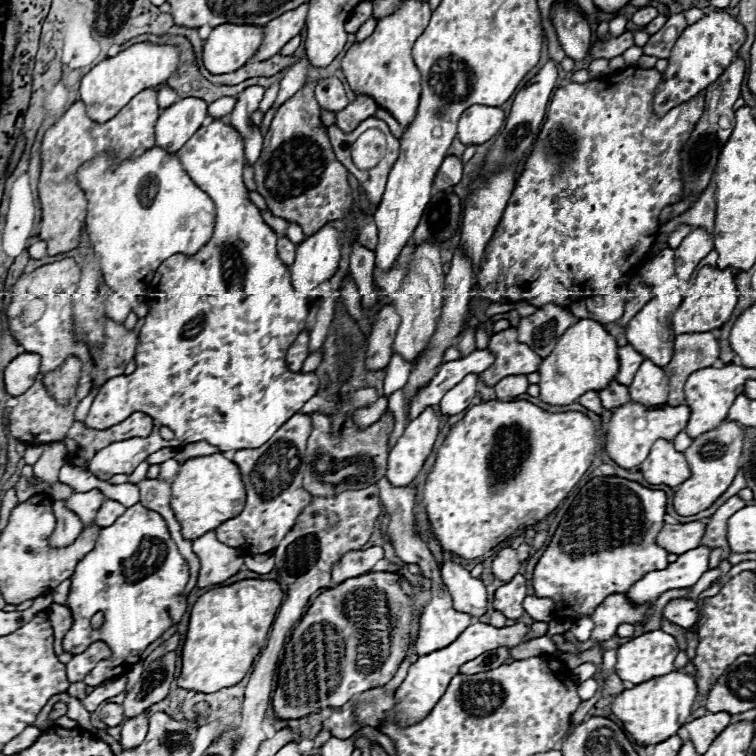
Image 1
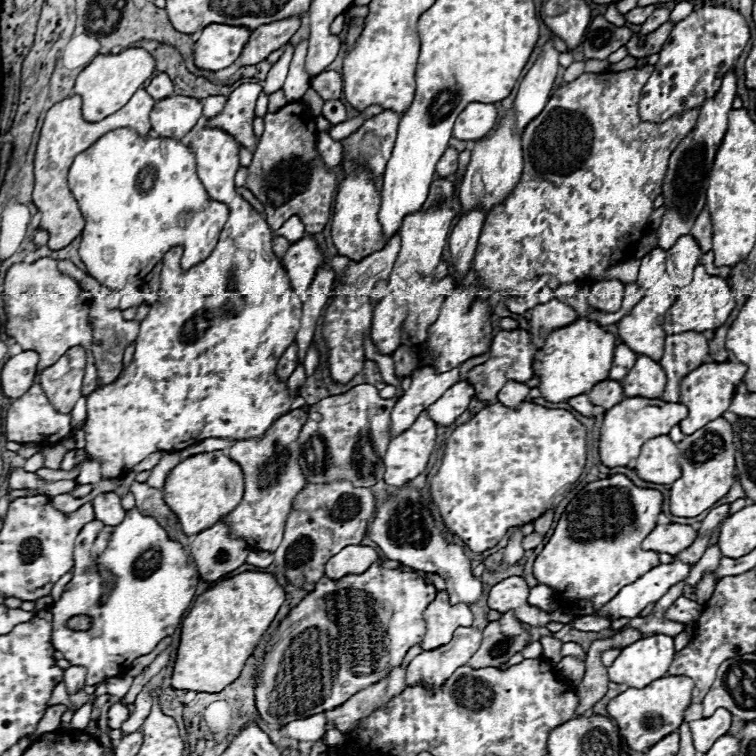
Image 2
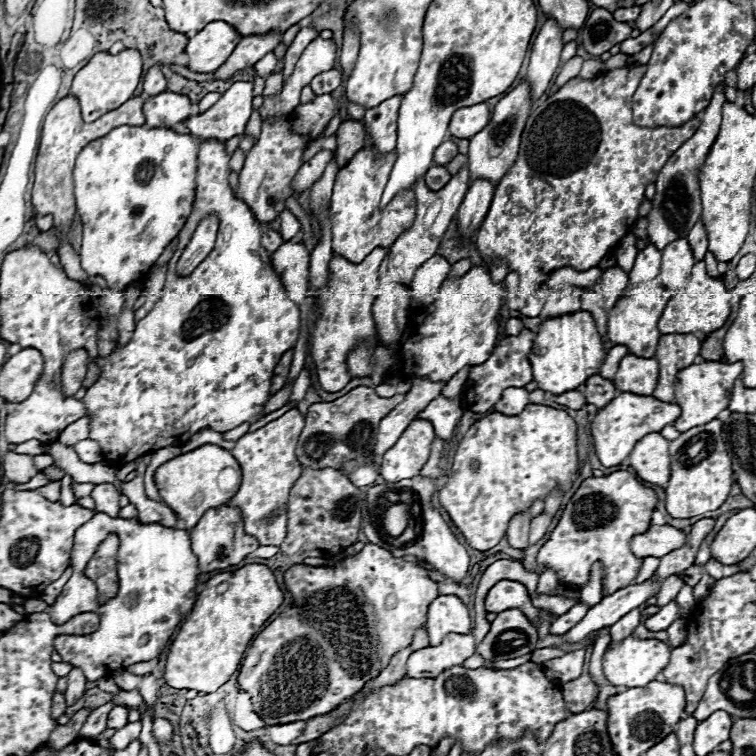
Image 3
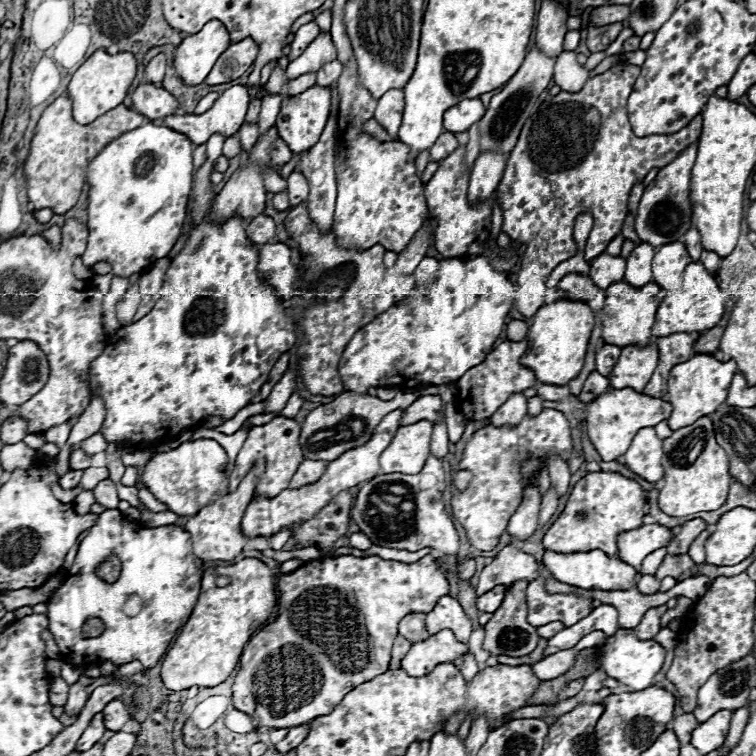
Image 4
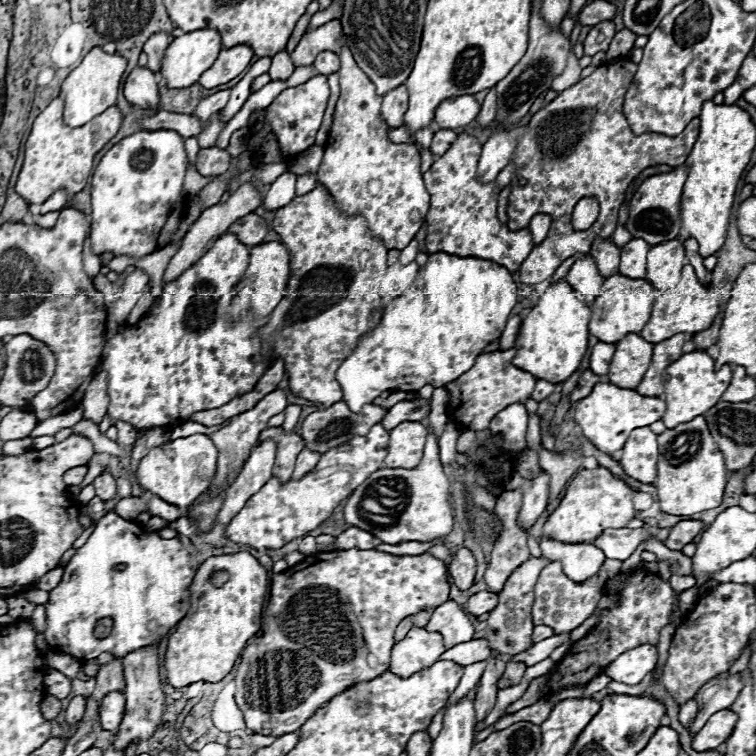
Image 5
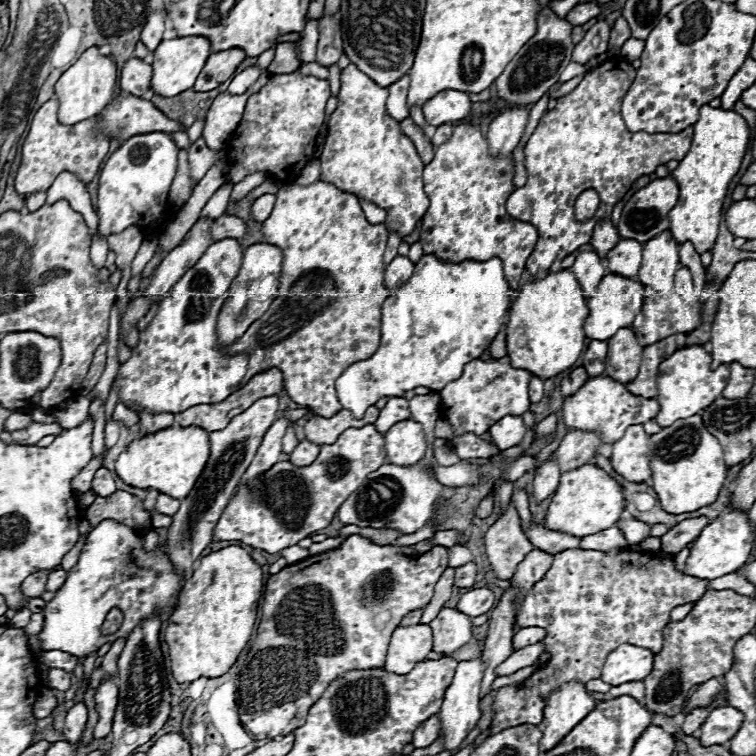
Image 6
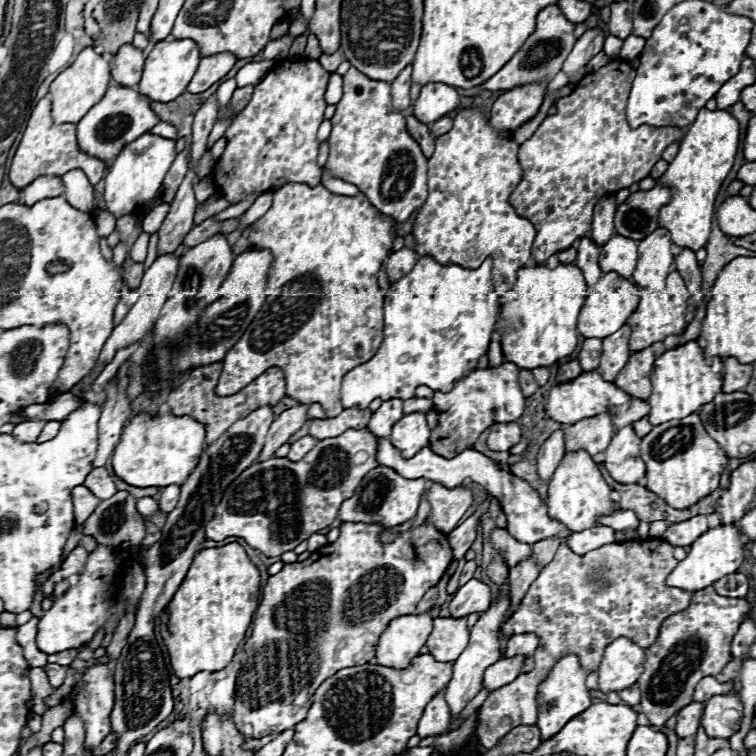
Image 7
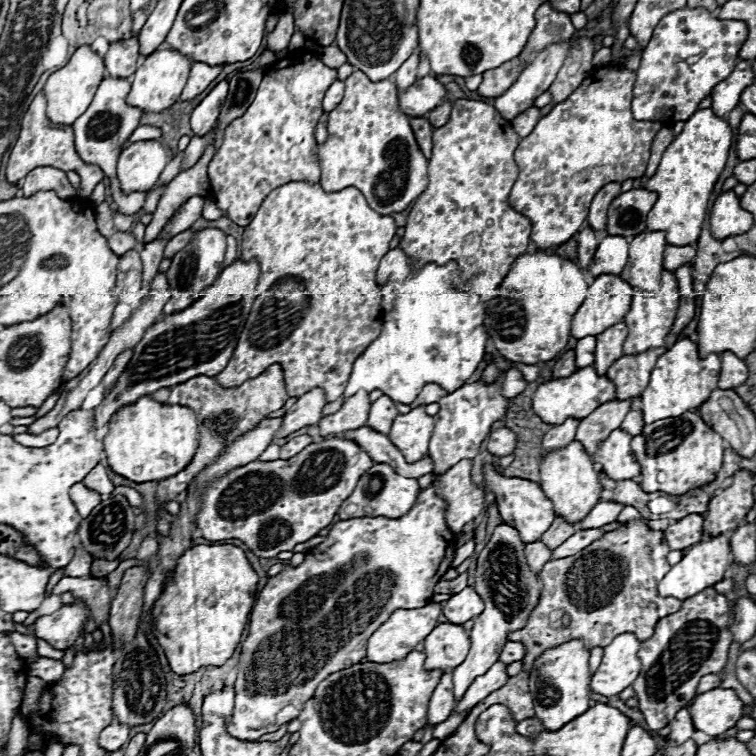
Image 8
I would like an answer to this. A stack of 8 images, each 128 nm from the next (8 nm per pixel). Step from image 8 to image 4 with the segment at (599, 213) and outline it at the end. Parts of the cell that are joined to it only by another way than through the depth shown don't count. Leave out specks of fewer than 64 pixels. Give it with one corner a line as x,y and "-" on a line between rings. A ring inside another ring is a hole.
600,254
590,262
590,266
592,266
590,278
592,278
592,282
596,282
596,286
600,286
600,290
608,290
608,286
612,286
612,282
624,280
626,260
622,260
620,256

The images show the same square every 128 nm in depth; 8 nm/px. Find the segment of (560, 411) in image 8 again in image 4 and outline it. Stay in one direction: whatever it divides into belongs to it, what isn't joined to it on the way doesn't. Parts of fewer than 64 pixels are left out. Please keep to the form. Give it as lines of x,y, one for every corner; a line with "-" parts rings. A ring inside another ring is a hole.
632,388
608,390
600,398
590,402
588,406
590,406
588,416
586,416
588,436
590,436
594,448
598,450
598,454
604,462
618,460
628,450
632,438
636,436
636,430
640,430
644,426
656,426
662,420
668,420
670,414
672,414
672,404
670,402
634,392

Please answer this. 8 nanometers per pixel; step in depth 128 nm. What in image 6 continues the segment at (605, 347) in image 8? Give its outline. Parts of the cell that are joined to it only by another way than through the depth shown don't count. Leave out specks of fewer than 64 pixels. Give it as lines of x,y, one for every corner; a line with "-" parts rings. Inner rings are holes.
620,328
608,340
608,356
604,376
618,380
622,384
632,382
640,370
642,362
642,346
636,342
636,336
630,328

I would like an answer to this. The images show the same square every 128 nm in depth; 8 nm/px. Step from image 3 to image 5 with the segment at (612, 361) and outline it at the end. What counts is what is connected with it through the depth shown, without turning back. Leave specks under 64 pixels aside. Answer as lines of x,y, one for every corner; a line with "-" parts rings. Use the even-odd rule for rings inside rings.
598,342
598,344
592,348
592,354
590,354
590,368
592,368
592,372
598,374
598,376
606,376
614,352
616,352
616,346
614,346
614,344

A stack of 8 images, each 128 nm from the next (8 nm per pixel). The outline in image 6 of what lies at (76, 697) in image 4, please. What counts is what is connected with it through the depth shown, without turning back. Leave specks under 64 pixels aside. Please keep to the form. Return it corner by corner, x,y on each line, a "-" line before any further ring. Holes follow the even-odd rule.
80,702
68,710
68,714
64,718
64,736
68,742
74,742
74,744
80,742
86,720
88,720
88,710
86,710
84,702

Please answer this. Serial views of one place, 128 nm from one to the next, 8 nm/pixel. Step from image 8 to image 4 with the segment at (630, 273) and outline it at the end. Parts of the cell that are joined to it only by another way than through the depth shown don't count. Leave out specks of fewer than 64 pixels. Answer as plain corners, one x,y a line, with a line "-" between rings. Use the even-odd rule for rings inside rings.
672,242
668,246
656,248
656,256
652,262
656,286
664,290
678,290
684,278
684,270
690,262
692,260
682,242

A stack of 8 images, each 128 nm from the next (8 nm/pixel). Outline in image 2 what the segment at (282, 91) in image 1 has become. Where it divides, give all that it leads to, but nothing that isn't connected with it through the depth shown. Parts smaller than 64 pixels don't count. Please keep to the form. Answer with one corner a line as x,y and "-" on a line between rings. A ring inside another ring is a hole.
302,40
296,50
294,50
294,58
292,58
292,64
290,64
290,72
288,72
288,78
282,86
284,90
284,96
288,102
294,102
294,100
300,100
306,90
310,88
310,74
304,70
304,62
306,62
306,48
308,48
308,42

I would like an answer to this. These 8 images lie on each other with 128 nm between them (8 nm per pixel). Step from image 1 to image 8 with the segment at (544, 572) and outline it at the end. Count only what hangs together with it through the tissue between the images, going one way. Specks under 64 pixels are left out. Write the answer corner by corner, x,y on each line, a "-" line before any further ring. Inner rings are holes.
576,440
544,456
540,462
540,476
542,476
542,490
548,496
548,500
554,504
556,516
568,518
568,522
572,524
582,522
588,516
588,512
600,502
600,492
602,492
600,472
594,470
594,462
590,454

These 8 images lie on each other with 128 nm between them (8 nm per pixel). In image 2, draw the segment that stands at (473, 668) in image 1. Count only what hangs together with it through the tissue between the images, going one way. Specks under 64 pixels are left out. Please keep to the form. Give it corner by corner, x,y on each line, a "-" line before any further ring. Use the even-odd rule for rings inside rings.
504,612
500,620
490,622
484,628
484,640
480,650
468,660
468,666
476,668
498,668
506,664
516,652
530,642
528,632
520,626
512,612

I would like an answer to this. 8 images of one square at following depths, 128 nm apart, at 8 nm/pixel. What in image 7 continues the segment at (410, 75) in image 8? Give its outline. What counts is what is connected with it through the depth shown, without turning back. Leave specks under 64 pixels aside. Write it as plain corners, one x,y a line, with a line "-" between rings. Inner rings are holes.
406,66
400,72
400,76
392,82
392,104
400,112
410,106
410,74
412,74
412,66

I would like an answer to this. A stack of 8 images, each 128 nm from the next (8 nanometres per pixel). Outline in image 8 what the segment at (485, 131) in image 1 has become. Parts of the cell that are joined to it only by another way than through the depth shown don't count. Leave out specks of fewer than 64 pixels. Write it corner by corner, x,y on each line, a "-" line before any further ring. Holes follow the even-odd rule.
426,76
414,82
406,92
400,92
400,110
408,116
422,118
424,114
432,112
446,100
446,86
440,84
436,78

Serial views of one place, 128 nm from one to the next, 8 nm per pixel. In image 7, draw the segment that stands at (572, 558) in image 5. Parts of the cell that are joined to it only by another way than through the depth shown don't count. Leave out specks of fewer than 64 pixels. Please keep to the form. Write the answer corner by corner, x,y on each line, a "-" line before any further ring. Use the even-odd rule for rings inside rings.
382,438
380,446
378,446
378,462
388,466
388,468
394,468
404,478
426,478
426,480
438,482
438,484
442,484
446,488
456,488
464,480
470,478
470,482
476,482
476,484
484,486
490,496
500,500
500,506
502,506
502,510
506,512
506,518
508,518
508,532
520,542
536,544
536,542
540,542
544,538
566,538
568,534
572,534
564,524
548,518
546,504
540,500
538,492
530,488
528,482
502,472
498,466
494,466
494,462
488,456
484,456
484,454
480,454
476,450
464,450
456,458
440,458
430,448
424,448
414,458
404,460
400,456
400,452
386,438

